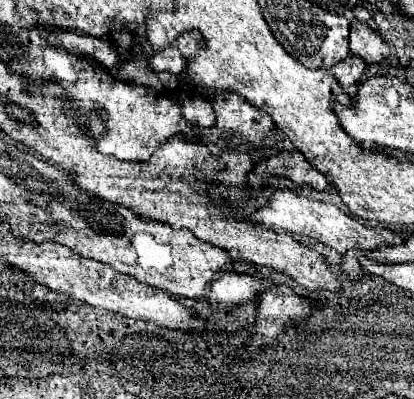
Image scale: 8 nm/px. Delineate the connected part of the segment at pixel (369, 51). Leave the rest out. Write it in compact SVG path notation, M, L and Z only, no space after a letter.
M352 19L350 53L362 57L366 63L384 63L390 57L390 47L368 23Z

